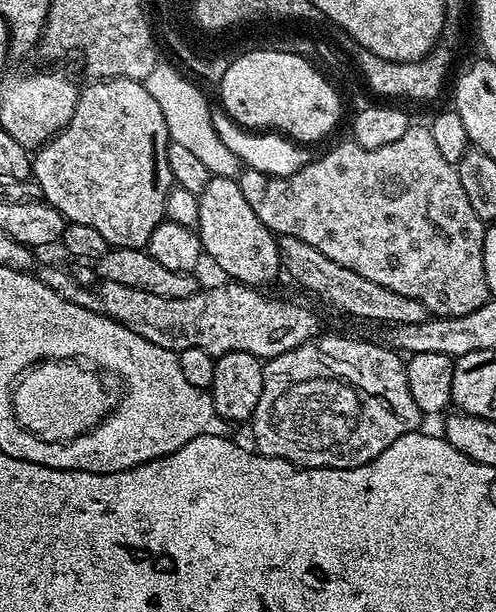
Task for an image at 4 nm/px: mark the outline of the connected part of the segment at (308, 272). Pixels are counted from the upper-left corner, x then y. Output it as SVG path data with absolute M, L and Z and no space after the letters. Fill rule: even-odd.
M279 236L277 243L282 254L282 268L287 274L290 272L291 279L300 288L315 293L320 300L335 305L340 312L350 317L379 321L382 327L427 320L425 307L416 299L408 299L408 295L396 295L396 291L388 291L388 287L380 287L380 283L372 283L372 279L364 279L364 275L356 275L348 267L340 267L340 263L332 263L332 259L328 259L328 255L320 255L316 247L295 237Z

